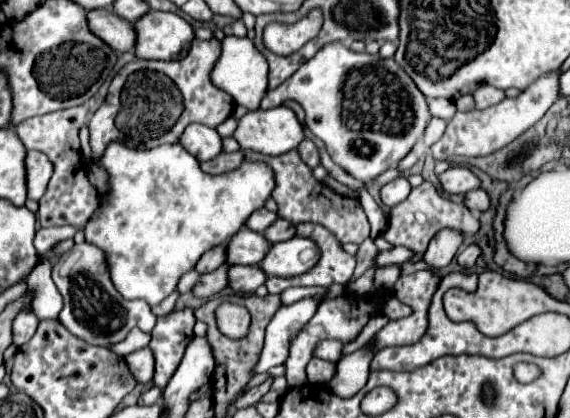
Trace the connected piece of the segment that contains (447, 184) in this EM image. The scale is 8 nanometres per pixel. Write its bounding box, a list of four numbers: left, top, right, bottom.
[439,167,481,195]

